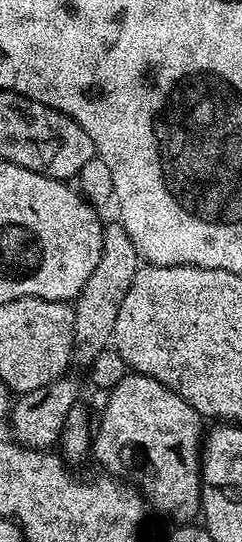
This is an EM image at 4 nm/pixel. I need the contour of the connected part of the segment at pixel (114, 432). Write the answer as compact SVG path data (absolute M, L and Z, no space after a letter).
M127 373L124 381L108 393L106 406L101 410L102 420L92 435L92 455L98 458L105 474L133 485L147 504L162 515L171 515L174 521L190 521L202 506L202 461L200 452L204 442L203 420L197 411L180 396L147 375Z

